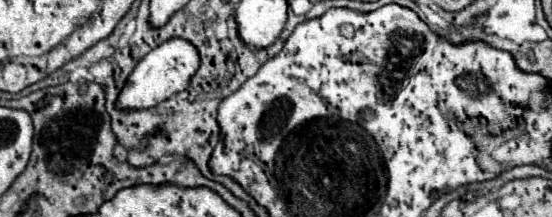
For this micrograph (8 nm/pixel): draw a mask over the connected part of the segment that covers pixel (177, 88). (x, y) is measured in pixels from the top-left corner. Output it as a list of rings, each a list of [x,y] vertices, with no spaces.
[[[170,38],[162,42],[158,48],[148,52],[130,74],[126,86],[122,88],[118,96],[118,108],[126,110],[142,110],[142,108],[154,108],[156,104],[164,102],[166,98],[182,92],[188,88],[192,76],[196,74],[200,64],[200,54],[194,44],[182,38]]]

